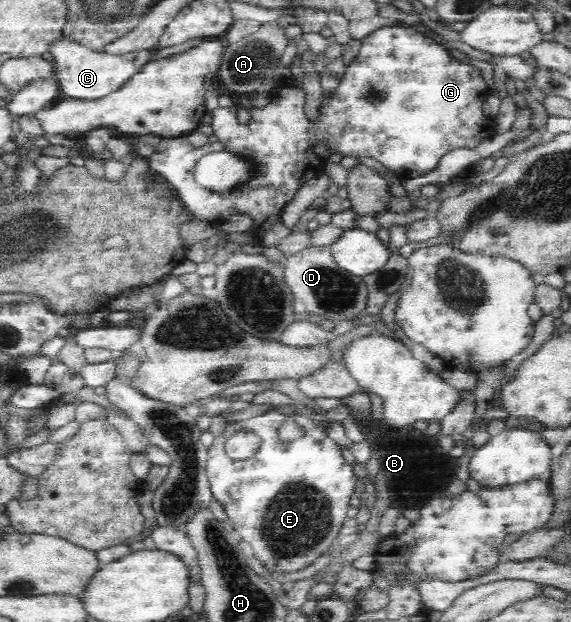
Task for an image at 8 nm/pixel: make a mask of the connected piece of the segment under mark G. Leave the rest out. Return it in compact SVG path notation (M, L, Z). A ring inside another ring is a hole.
M393 26L381 27L361 40L357 56L345 69L343 80L337 88L333 100L324 100L319 119L311 123L303 112L305 93L292 86L290 80L271 94L271 102L265 107L253 107L250 122L243 126L237 116L238 106L218 106L212 110L213 130L222 146L203 146L197 152L173 152L173 138L160 140L155 152L149 156L150 170L155 170L178 193L186 210L197 220L217 223L233 214L246 214L255 221L252 232L258 241L269 226L282 219L284 206L293 200L297 190L309 180L317 178L324 170L325 159L313 152L315 144L321 140L331 148L331 153L341 153L348 157L371 157L385 168L395 170L403 181L418 178L433 170L445 154L459 148L475 148L481 138L495 132L494 118L483 112L488 88L480 75L480 69L465 62L459 62L442 45L427 40L412 28ZM211 152L229 152L253 169L259 168L257 180L247 180L237 188L227 192L212 192L204 189L194 178L194 170L199 160Z

